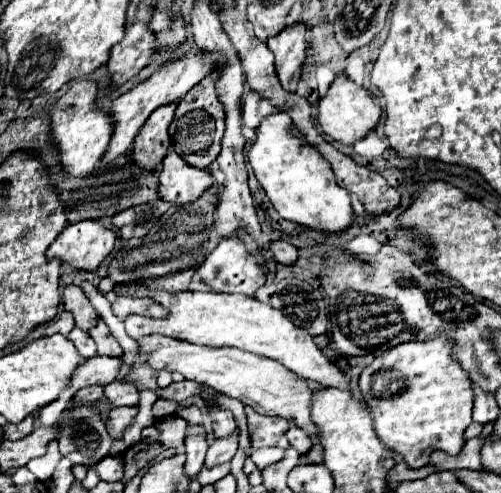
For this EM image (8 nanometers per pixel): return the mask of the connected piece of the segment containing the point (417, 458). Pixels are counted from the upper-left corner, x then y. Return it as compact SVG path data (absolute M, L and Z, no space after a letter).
M436 337L422 343L404 343L388 349L376 357L374 365L366 373L388 371L386 393L388 399L368 401L374 415L374 429L378 439L394 453L402 455L408 467L424 467L430 461L430 453L440 449L448 455L458 455L464 445L464 431L472 423L474 391L468 371L452 355L454 341L448 337Z

